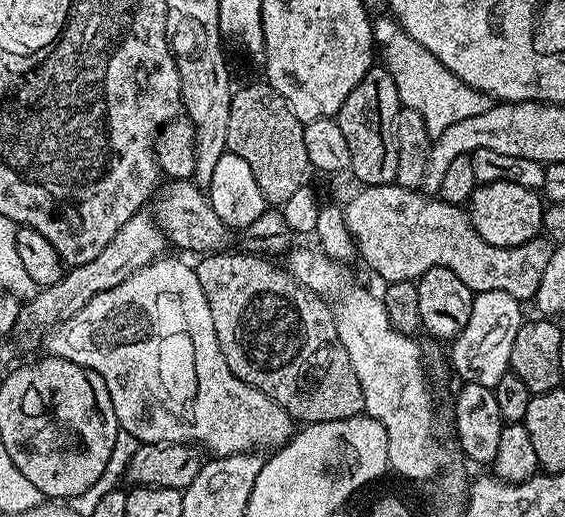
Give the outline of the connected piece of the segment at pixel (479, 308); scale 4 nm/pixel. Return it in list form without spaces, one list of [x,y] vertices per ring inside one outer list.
[[[481,292],[475,294],[473,312],[465,328],[450,343],[449,366],[460,374],[463,382],[495,387],[498,381],[511,369],[513,339],[523,326],[525,315],[520,299],[509,296],[509,292]]]

